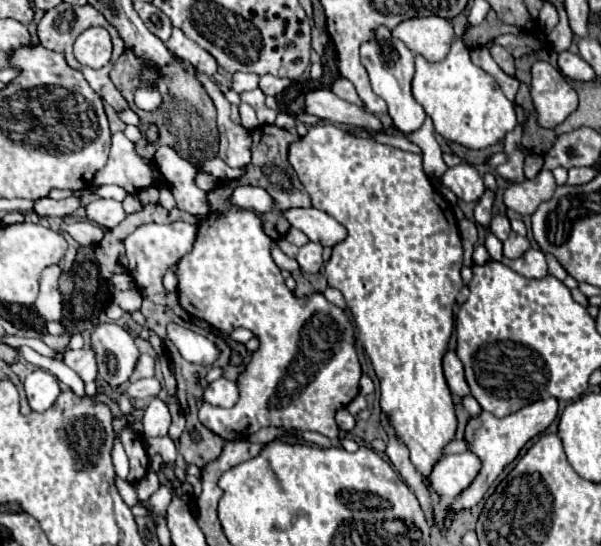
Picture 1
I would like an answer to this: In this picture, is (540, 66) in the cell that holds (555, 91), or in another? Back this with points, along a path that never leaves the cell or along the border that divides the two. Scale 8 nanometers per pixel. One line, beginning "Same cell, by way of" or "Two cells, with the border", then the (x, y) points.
Same cell, by way of (547, 78)

